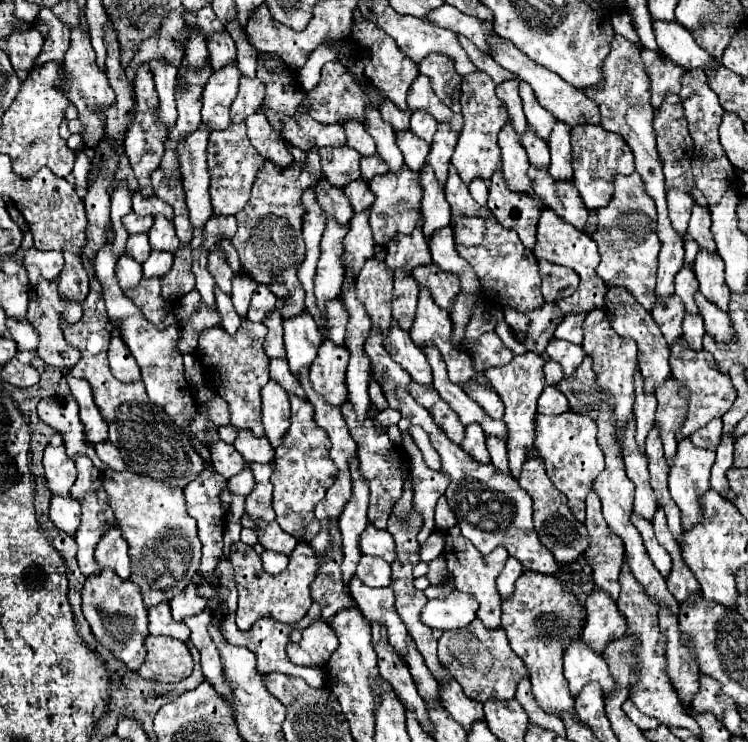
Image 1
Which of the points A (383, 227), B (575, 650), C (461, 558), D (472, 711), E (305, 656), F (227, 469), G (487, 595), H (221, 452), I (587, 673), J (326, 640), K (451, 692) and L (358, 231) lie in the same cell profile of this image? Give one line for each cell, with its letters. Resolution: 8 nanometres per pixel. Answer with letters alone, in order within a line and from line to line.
A
B I
C G
D K
E J
F H
L

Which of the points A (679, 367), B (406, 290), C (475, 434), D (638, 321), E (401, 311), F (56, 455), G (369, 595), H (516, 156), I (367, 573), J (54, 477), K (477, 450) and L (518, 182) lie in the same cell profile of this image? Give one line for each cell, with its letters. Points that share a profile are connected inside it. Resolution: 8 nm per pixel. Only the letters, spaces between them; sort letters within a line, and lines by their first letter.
A
B E
C K
D
F J
G
H L
I

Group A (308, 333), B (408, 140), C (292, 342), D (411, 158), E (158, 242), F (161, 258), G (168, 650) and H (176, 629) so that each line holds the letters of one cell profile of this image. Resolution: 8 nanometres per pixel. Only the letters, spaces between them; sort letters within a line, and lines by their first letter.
A C
B D
E
F
G
H

